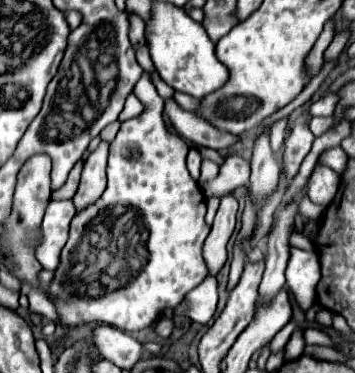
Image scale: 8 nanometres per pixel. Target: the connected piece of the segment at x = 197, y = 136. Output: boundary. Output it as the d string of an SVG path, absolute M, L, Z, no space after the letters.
M174 99L164 101L164 113L170 117L178 135L182 135L186 141L194 145L210 147L210 149L224 149L236 141L234 135L220 133L208 121L192 115L190 111L184 111Z

